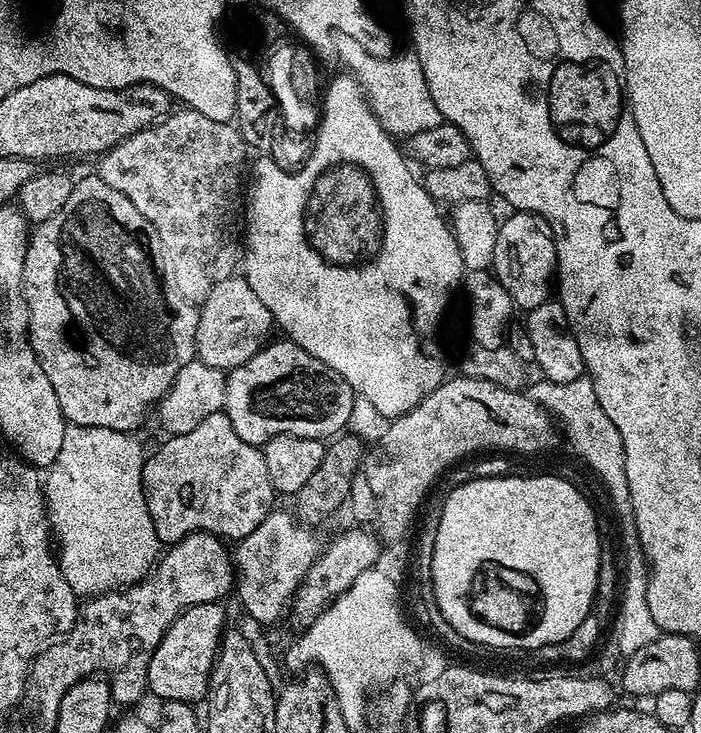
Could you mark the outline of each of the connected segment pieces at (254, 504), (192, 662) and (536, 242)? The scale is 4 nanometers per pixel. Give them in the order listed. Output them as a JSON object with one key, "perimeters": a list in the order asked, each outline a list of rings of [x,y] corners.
{"perimeters":[[[[222,410],[202,418],[202,422],[198,422],[198,426],[194,426],[194,430],[190,430],[186,434],[178,434],[177,436],[169,435],[167,439],[168,441],[153,456],[151,453],[145,459],[144,473],[142,474],[146,506],[150,510],[150,518],[154,522],[161,545],[171,546],[177,544],[179,540],[186,538],[192,532],[209,532],[223,538],[225,541],[239,542],[246,538],[248,534],[253,533],[259,524],[267,518],[269,512],[273,510],[274,503],[272,503],[272,499],[274,499],[274,493],[270,482],[270,474],[266,471],[266,458],[263,451],[255,444],[242,442],[242,438],[238,438],[238,433],[234,430],[234,426],[230,426],[230,418]]],[[[223,603],[190,606],[166,630],[154,658],[150,658],[148,671],[148,692],[157,696],[157,701],[173,700],[195,705],[208,694],[208,679],[212,677],[212,667],[216,652],[220,648],[220,638],[226,631]]],[[[517,211],[508,215],[512,216],[499,221],[490,271],[498,278],[498,282],[502,282],[506,294],[510,294],[517,309],[542,306],[542,302],[546,302],[554,292],[556,243],[552,241],[549,229],[539,216]]]]}

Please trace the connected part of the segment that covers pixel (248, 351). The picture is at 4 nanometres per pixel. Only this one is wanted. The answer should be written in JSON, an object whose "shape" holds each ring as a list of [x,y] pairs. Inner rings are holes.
{"shape":[[[243,275],[227,276],[199,305],[198,330],[196,331],[196,356],[206,366],[231,370],[245,364],[269,343],[274,332],[274,321],[262,298],[254,294],[250,282]]]}

